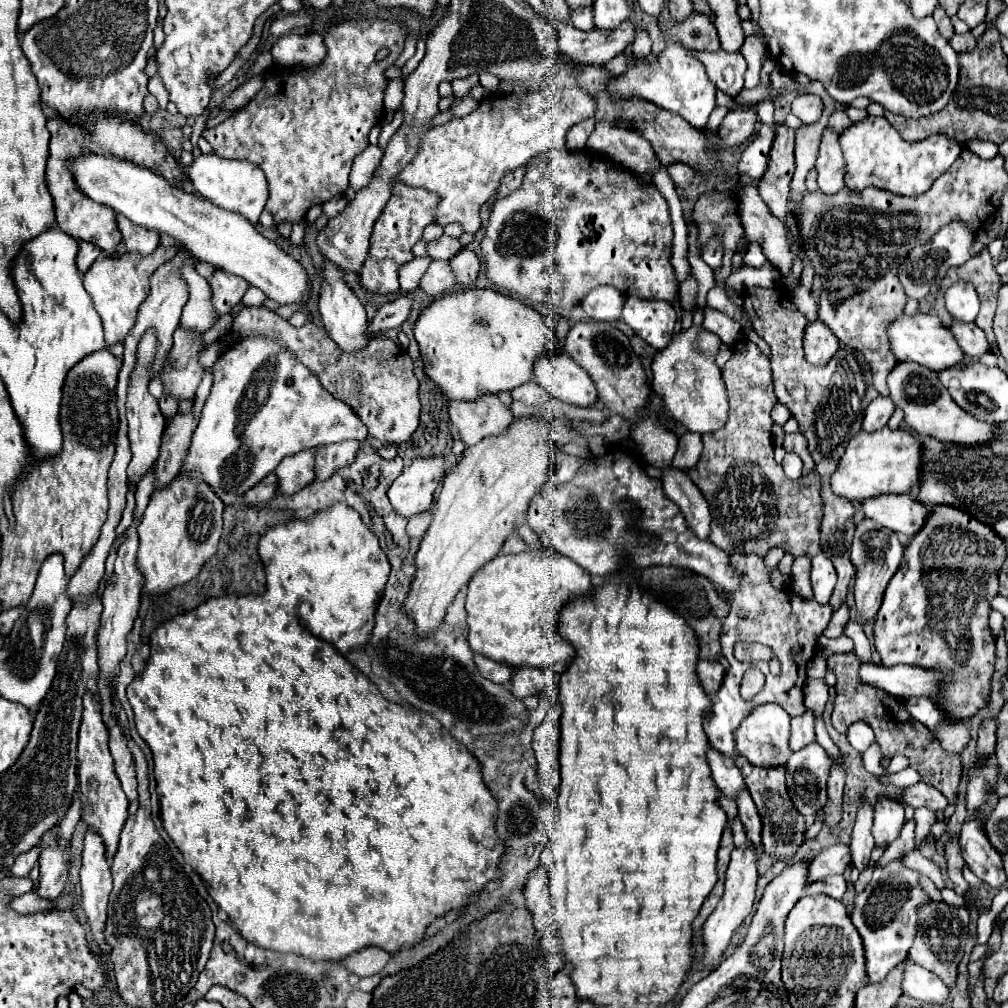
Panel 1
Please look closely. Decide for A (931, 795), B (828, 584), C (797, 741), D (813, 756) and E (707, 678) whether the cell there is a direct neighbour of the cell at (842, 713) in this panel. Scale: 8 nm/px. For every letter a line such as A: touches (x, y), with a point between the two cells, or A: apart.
A: touches (936, 789)
B: apart
C: apart
D: apart
E: apart

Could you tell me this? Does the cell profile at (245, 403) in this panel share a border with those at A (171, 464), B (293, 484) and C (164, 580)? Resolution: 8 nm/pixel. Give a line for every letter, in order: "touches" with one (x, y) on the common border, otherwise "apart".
A: touches (189, 445)
B: touches (295, 454)
C: touches (207, 483)

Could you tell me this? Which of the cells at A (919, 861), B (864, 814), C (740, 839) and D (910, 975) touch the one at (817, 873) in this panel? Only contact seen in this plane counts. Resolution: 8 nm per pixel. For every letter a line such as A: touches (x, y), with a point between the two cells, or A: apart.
A: apart
B: touches (850, 855)
C: apart
D: apart

